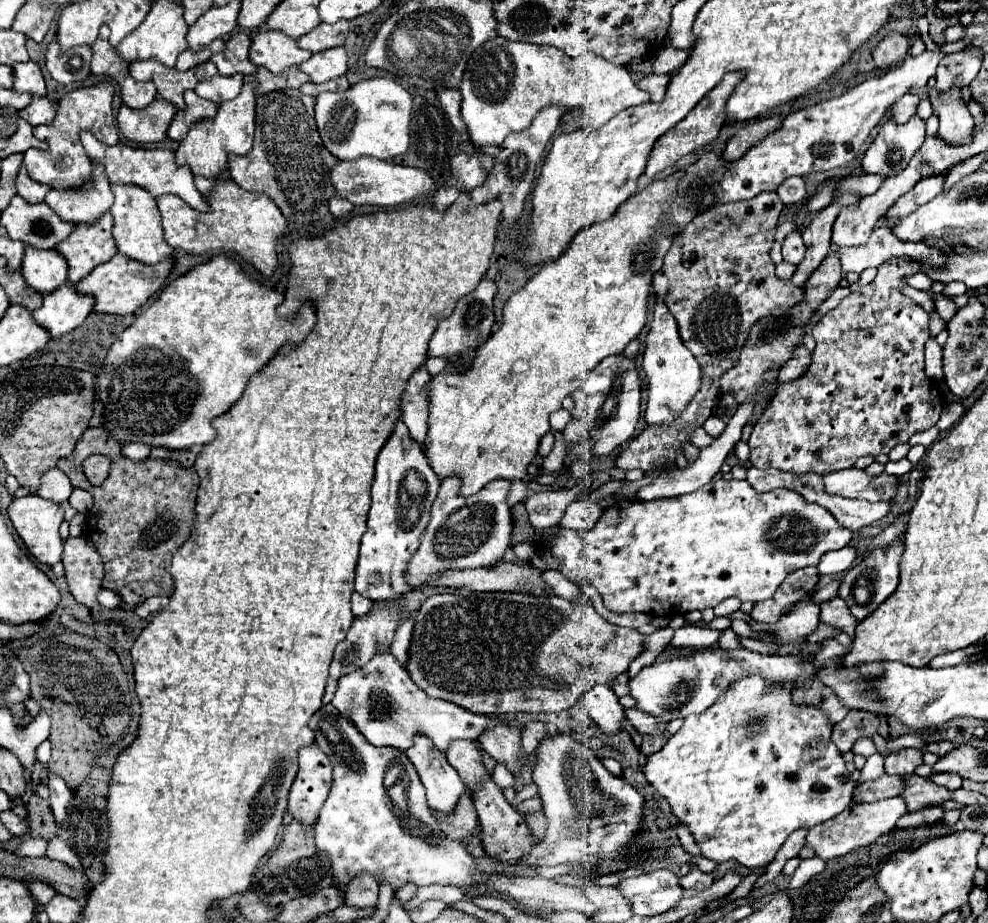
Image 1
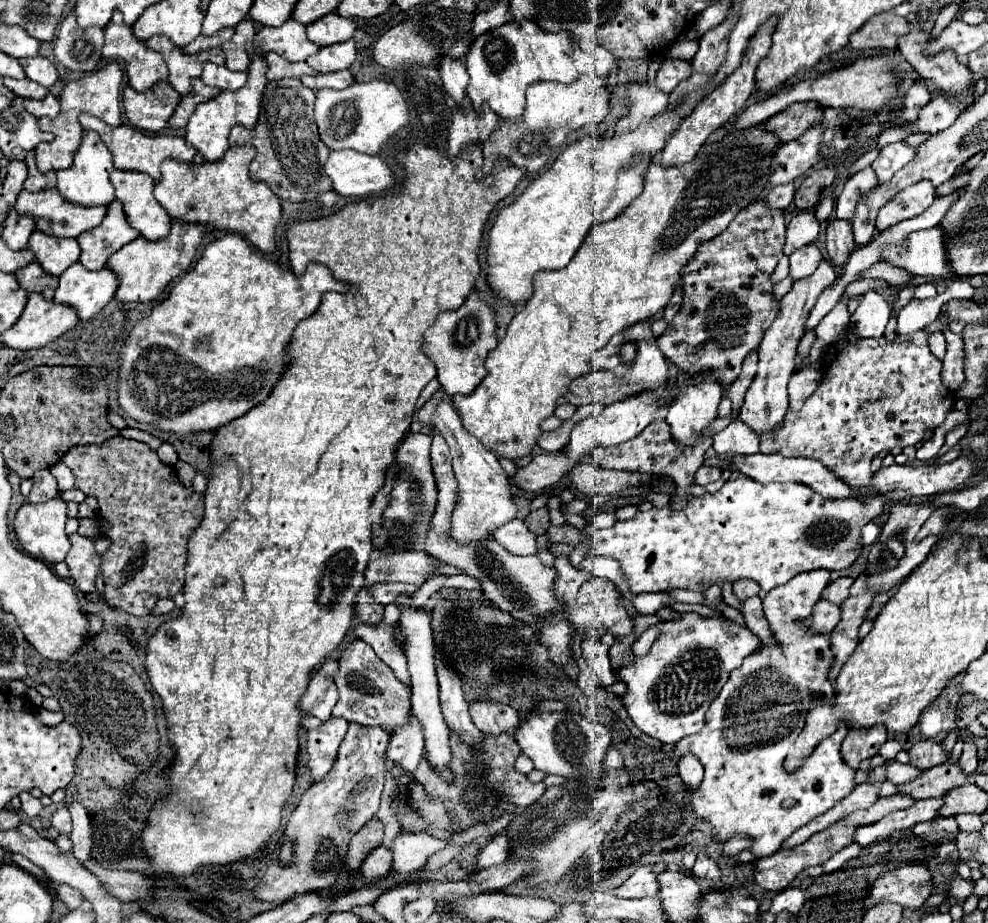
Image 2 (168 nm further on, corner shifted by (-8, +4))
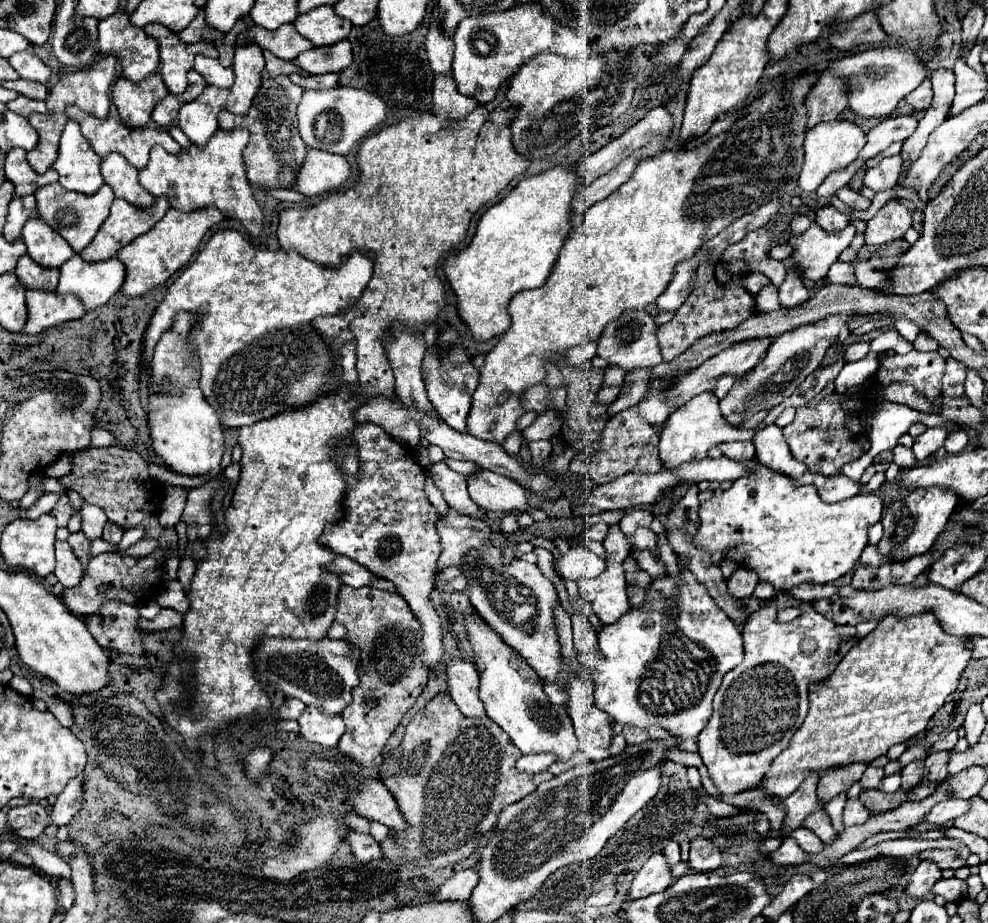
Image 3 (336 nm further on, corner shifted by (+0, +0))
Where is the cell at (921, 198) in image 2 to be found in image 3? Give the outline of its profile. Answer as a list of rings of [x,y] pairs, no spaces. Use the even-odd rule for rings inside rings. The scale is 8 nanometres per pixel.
[[[889,201],[879,209],[879,213],[867,221],[865,243],[867,245],[885,245],[907,233],[911,227],[911,211],[905,209],[899,201]]]

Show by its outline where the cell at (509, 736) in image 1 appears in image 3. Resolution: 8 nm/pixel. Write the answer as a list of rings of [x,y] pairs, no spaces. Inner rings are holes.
[[[449,659],[445,667],[445,675],[449,685],[449,695],[453,697],[459,711],[467,717],[483,717],[485,707],[477,697],[479,677],[473,663],[465,659]]]

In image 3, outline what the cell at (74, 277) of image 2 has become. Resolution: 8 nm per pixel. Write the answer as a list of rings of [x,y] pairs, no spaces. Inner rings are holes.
[[[75,253],[59,269],[61,269],[61,277],[59,277],[57,293],[73,293],[73,295],[77,295],[83,301],[83,305],[85,305],[87,311],[105,305],[121,289],[121,285],[125,281],[125,265],[117,257],[111,257],[107,261],[89,263],[79,253]]]

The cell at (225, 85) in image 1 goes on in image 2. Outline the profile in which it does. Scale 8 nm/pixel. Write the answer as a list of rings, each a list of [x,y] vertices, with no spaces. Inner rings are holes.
[[[205,63],[201,81],[205,85],[217,87],[221,91],[237,91],[237,89],[241,89],[247,83],[247,73],[233,73],[227,67]]]

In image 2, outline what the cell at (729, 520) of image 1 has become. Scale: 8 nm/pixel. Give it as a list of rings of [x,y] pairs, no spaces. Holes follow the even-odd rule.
[[[739,475],[737,479],[725,481],[717,493],[689,497],[683,509],[673,509],[673,503],[667,503],[661,509],[653,507],[649,511],[637,511],[633,519],[615,521],[611,529],[597,529],[593,533],[589,555],[601,555],[619,561],[633,595],[667,589],[705,591],[711,585],[723,587],[725,583],[735,583],[741,579],[751,579],[763,591],[771,591],[779,585],[785,585],[791,577],[803,571],[839,571],[851,567],[859,557],[859,535],[863,525],[875,519],[881,511],[883,499],[879,497],[865,503],[857,499],[823,501],[821,495],[813,493],[813,489],[801,483],[761,485],[747,475]]]

